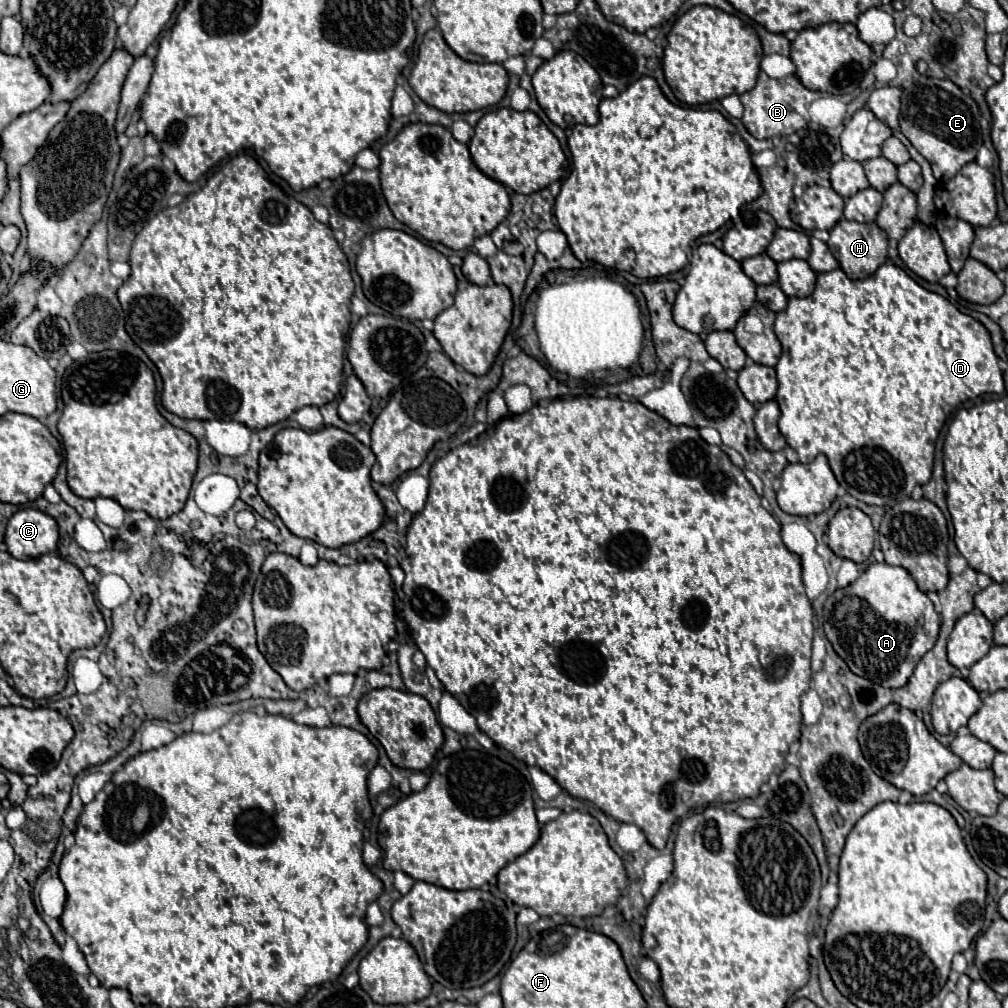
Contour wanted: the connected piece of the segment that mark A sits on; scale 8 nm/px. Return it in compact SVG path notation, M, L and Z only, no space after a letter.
M872 562L856 582L838 588L824 602L824 630L854 674L886 688L900 688L912 676L918 660L934 646L940 616L906 568Z

